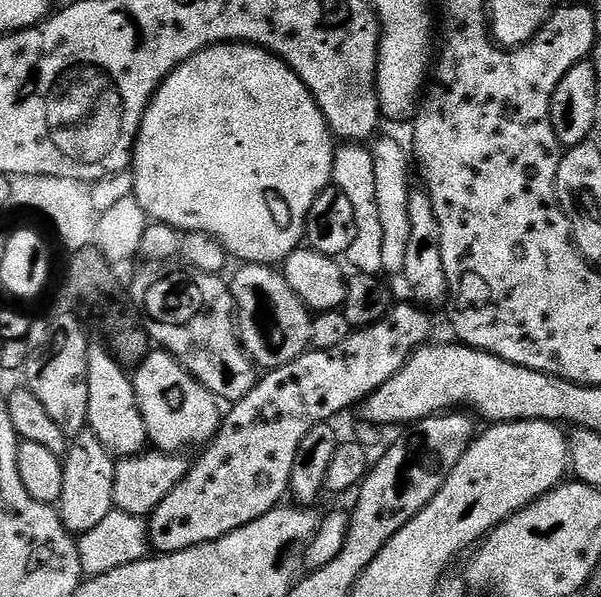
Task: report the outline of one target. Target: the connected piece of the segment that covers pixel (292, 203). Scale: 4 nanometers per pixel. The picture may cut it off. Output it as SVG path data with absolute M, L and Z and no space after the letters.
M214 43L201 53L189 57L155 90L155 96L147 107L145 117L141 121L139 136L133 152L133 172L135 171L135 190L133 196L144 213L156 223L164 223L180 233L200 231L209 233L227 250L232 260L240 259L240 264L262 263L264 265L282 264L293 252L300 250L307 233L309 209L313 209L313 201L326 187L332 186L333 157L337 143L331 133L327 118L321 113L317 101L309 93L309 89L297 77L295 70L283 59L278 59L272 51L264 47L254 47L251 43Z

